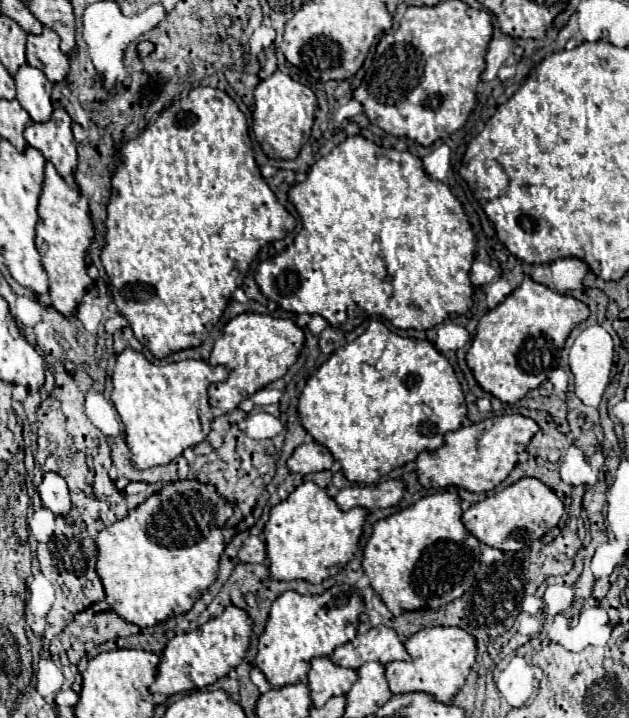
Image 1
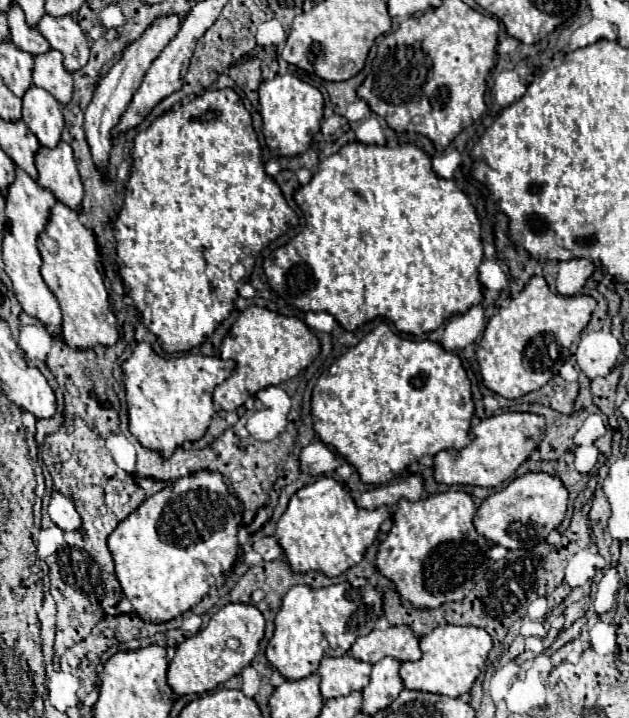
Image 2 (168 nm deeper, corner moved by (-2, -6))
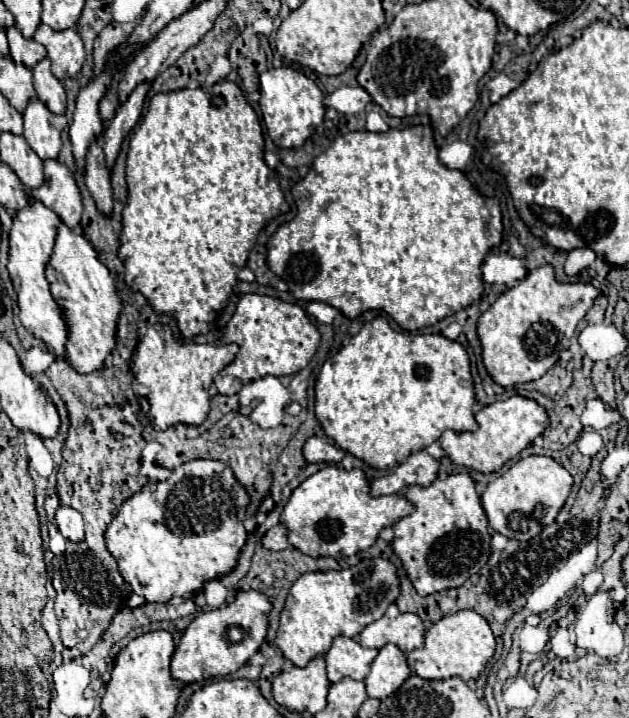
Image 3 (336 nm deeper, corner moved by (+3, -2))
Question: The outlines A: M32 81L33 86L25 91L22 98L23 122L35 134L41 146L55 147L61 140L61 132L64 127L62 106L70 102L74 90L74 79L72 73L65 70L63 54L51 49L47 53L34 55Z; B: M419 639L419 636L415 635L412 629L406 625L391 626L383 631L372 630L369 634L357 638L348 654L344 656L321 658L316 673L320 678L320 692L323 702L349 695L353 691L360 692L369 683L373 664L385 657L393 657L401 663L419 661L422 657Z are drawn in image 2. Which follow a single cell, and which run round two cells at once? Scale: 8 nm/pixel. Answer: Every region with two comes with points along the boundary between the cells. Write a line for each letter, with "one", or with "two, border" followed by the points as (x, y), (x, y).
A: two, border (33, 84), (47, 90), (62, 105)
B: two, border (347, 656), (369, 662), (372, 665)

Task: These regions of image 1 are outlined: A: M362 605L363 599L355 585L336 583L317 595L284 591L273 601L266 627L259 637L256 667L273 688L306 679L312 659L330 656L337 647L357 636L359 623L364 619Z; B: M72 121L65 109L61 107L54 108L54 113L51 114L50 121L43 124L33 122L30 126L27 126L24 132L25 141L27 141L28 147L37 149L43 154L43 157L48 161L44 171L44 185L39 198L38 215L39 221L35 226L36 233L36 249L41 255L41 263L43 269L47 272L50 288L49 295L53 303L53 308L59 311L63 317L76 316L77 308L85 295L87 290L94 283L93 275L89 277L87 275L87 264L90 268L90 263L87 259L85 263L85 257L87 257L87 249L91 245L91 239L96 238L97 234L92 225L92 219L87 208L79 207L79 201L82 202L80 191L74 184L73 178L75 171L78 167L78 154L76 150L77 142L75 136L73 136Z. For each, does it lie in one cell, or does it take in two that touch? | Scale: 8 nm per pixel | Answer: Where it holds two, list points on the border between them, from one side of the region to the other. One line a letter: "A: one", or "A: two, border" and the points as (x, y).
A: one
B: two, border (48, 162), (51, 163), (61, 176), (70, 179)

